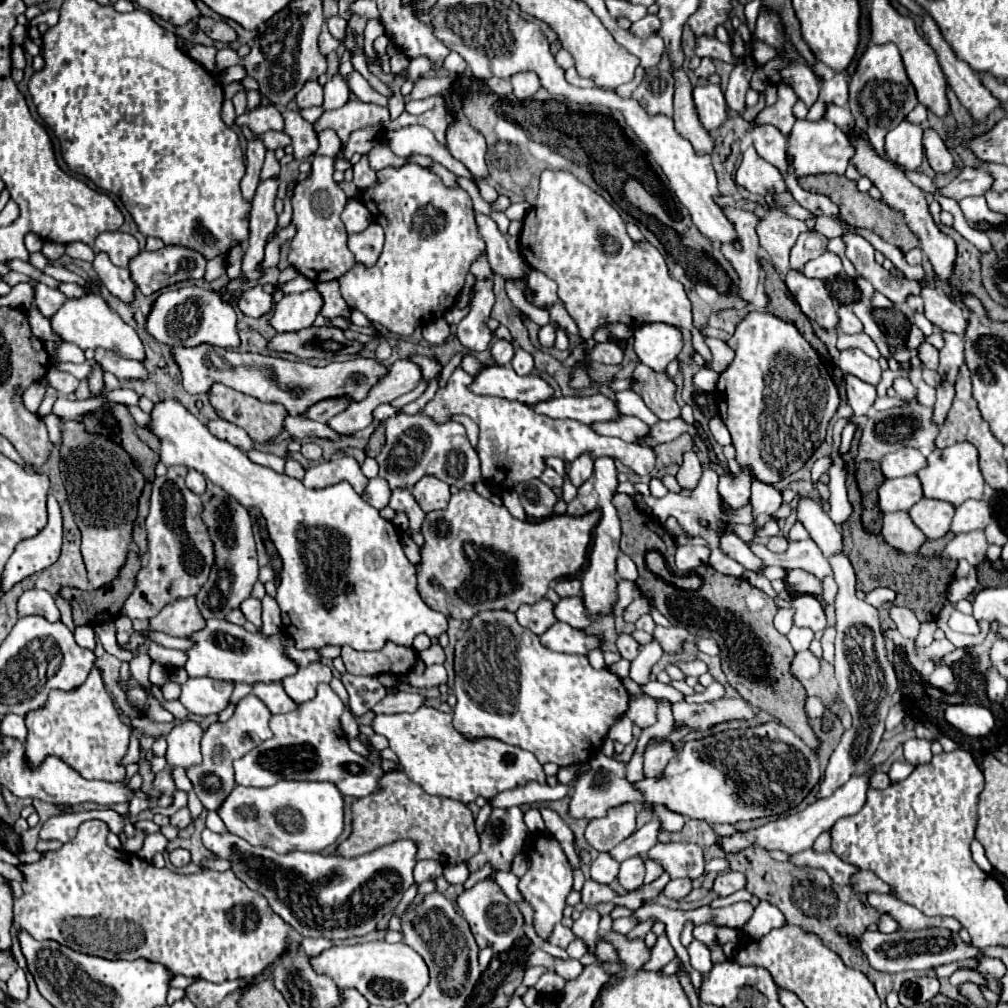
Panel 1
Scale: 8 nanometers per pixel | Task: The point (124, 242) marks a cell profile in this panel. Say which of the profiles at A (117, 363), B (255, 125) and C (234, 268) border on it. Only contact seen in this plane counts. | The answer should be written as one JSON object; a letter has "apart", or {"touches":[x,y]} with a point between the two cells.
{"A":"apart","B":"apart","C":"apart"}

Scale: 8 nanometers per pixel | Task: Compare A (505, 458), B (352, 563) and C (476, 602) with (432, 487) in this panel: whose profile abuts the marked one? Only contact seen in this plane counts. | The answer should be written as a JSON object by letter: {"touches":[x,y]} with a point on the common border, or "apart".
{"A":"apart","B":"apart","C":{"touches":[443,508]}}

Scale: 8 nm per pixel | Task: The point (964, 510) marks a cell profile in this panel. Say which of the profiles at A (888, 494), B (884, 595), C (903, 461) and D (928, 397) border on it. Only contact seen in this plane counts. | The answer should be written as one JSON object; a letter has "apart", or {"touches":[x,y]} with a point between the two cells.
{"A":"apart","B":"apart","C":"apart","D":"apart"}

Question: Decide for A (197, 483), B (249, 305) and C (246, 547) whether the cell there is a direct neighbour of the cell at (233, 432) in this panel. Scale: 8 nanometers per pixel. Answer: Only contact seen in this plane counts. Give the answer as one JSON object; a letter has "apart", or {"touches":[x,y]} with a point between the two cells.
{"A":"apart","B":"apart","C":"apart"}

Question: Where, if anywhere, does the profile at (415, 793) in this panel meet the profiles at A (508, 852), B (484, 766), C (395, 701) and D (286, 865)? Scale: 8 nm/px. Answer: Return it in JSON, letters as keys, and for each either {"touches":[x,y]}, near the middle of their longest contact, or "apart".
{"A":{"touches":[477,848]},"B":{"touches":[428,792]},"C":"apart","D":{"touches":[383,845]}}

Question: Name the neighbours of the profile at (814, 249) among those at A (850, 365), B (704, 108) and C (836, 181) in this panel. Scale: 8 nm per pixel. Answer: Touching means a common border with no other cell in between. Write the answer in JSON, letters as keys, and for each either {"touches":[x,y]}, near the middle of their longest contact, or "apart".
{"A":"apart","B":"apart","C":"apart"}

